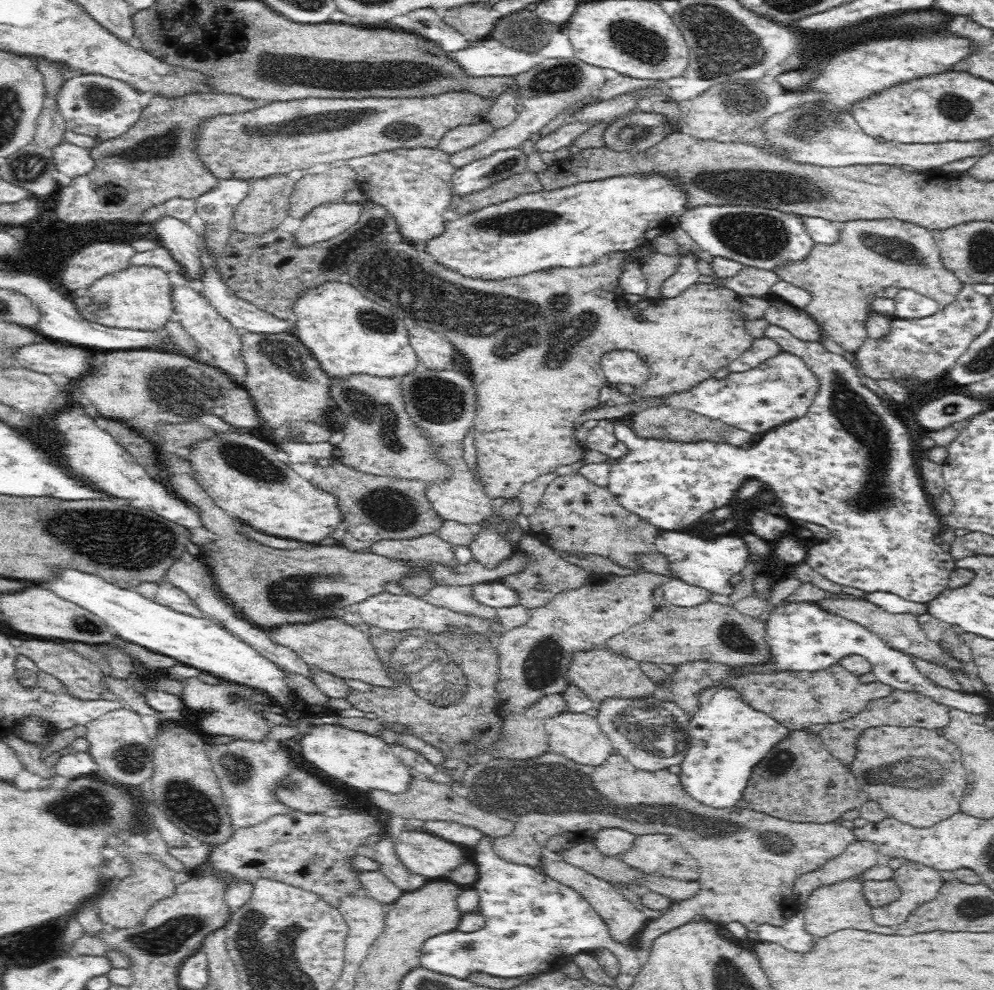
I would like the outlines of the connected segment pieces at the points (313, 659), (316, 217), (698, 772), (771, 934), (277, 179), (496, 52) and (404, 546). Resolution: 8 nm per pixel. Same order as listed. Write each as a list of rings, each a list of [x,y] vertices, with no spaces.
[[[335,616],[315,619],[308,623],[287,623],[264,629],[270,641],[290,648],[310,667],[329,672],[342,679],[353,678],[378,687],[399,685],[388,678],[388,672],[386,672],[384,664],[379,661],[369,636]]]
[[[367,203],[322,204],[314,208],[306,217],[300,219],[297,238],[302,243],[328,240],[348,230],[366,212]]]
[[[727,690],[709,691],[701,698],[701,708],[690,721],[690,742],[679,774],[684,790],[702,804],[714,808],[735,806],[742,796],[750,770],[765,758],[779,742],[784,742],[790,731],[764,713],[738,701]]]
[[[801,912],[794,914],[786,918],[780,927],[760,924],[750,936],[764,942],[774,942],[792,952],[804,952],[810,946],[810,934],[802,926],[802,916]]]
[[[274,175],[273,177],[249,182],[247,195],[236,209],[232,219],[236,223],[235,230],[239,233],[258,237],[280,226],[281,222],[287,219],[288,200],[294,184],[295,182],[292,178],[289,178],[287,175]]]
[[[485,38],[473,47],[451,51],[450,55],[461,63],[461,68],[474,76],[518,76],[537,67],[542,58],[536,54],[515,50],[498,40]]]
[[[427,534],[408,540],[379,540],[371,546],[371,552],[388,558],[414,560],[415,562],[438,562],[458,566],[453,546],[437,534]]]

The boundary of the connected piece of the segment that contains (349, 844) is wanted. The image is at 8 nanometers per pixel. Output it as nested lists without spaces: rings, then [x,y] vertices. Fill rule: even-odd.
[[[290,809],[258,826],[235,828],[224,842],[212,846],[208,861],[218,870],[225,870],[247,882],[264,876],[300,886],[320,894],[337,908],[336,900],[346,892],[363,892],[354,877],[356,870],[346,858],[355,854],[354,848],[373,829],[375,820],[367,814],[310,814]]]

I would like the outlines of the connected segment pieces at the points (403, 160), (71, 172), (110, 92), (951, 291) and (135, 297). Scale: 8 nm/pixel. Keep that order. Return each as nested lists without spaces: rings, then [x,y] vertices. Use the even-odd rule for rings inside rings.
[[[435,148],[394,150],[394,152],[370,154],[359,157],[352,162],[358,177],[359,187],[368,196],[368,201],[375,205],[382,206],[389,216],[398,224],[398,234],[403,242],[425,248],[430,241],[441,237],[446,232],[449,222],[444,218],[444,212],[452,208],[454,198],[448,193],[450,176],[455,172],[448,163],[449,156],[439,152]]]
[[[63,142],[52,150],[52,157],[55,170],[68,177],[86,175],[92,170],[88,149]]]
[[[79,75],[60,84],[60,90],[54,96],[54,103],[64,119],[65,130],[102,141],[118,137],[118,134],[122,134],[138,118],[138,114],[143,109],[138,99],[138,93],[113,78]]]
[[[900,221],[842,222],[842,225],[838,226],[838,240],[836,242],[814,243],[806,258],[786,262],[784,266],[775,267],[772,272],[778,276],[779,281],[802,289],[806,291],[806,294],[812,296],[807,300],[810,304],[802,306],[802,312],[810,315],[811,320],[818,325],[820,332],[828,334],[832,342],[836,342],[844,350],[853,352],[867,336],[867,330],[863,324],[864,318],[871,308],[874,294],[880,289],[898,287],[899,289],[915,290],[918,294],[938,303],[941,309],[953,304],[961,288],[961,283],[943,268],[939,248],[932,234],[931,230],[924,230],[920,226]]]
[[[128,266],[125,269],[106,274],[99,278],[83,296],[74,300],[77,309],[84,318],[100,322],[114,328],[132,328],[132,330],[158,330],[173,315],[174,288],[170,282],[169,271],[158,266]]]

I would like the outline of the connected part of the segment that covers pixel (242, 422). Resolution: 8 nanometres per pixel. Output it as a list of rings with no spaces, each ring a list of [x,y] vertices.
[[[242,386],[238,390],[230,392],[228,404],[226,404],[226,414],[222,416],[222,419],[238,429],[241,429],[240,426],[256,428],[262,424],[251,394],[246,389],[242,390]]]

